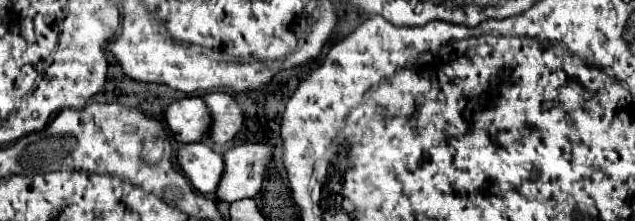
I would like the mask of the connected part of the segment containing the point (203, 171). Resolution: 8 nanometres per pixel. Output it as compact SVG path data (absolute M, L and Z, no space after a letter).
M186 144L178 150L178 164L200 194L214 194L224 170L222 154L202 144Z

